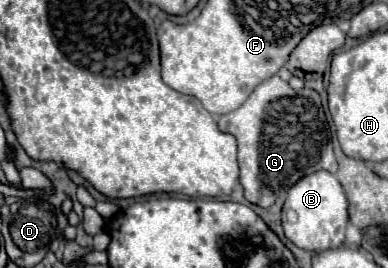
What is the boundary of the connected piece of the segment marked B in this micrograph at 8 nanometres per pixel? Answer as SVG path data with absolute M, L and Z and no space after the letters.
M319 170L311 176L301 178L287 194L287 200L283 204L283 232L285 236L303 250L313 250L313 252L325 252L339 248L345 240L345 228L349 222L347 216L347 198L345 192L339 184L339 180L325 172Z

